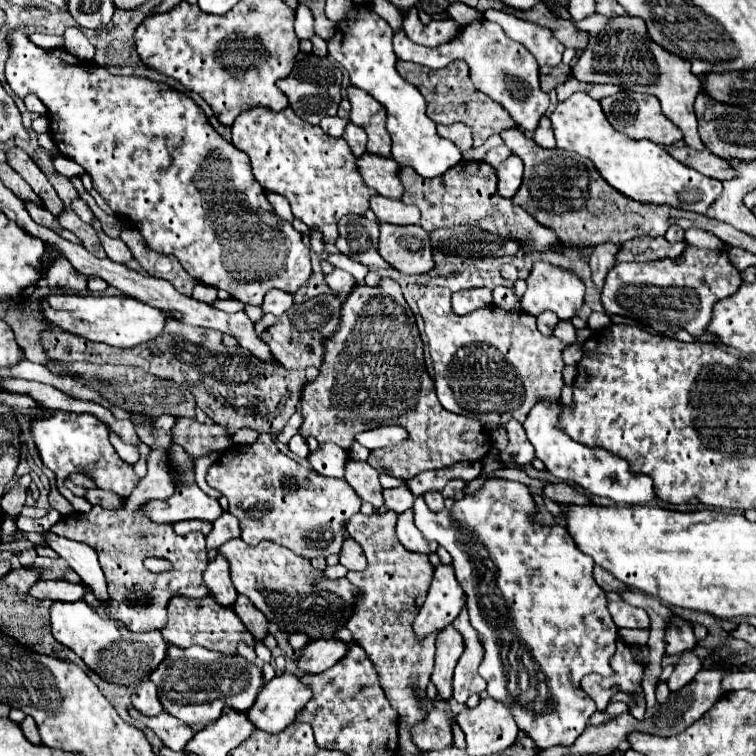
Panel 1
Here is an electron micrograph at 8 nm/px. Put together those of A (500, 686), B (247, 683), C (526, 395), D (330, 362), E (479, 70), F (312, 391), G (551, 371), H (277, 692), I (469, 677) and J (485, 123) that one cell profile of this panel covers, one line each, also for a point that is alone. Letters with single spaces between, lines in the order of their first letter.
A
B
C G
D F
E
H
I
J

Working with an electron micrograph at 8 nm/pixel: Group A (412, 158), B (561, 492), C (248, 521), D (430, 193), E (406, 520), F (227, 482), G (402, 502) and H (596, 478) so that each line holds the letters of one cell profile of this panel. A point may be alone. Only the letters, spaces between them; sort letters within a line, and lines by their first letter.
A
B
C F
D
E
G
H

